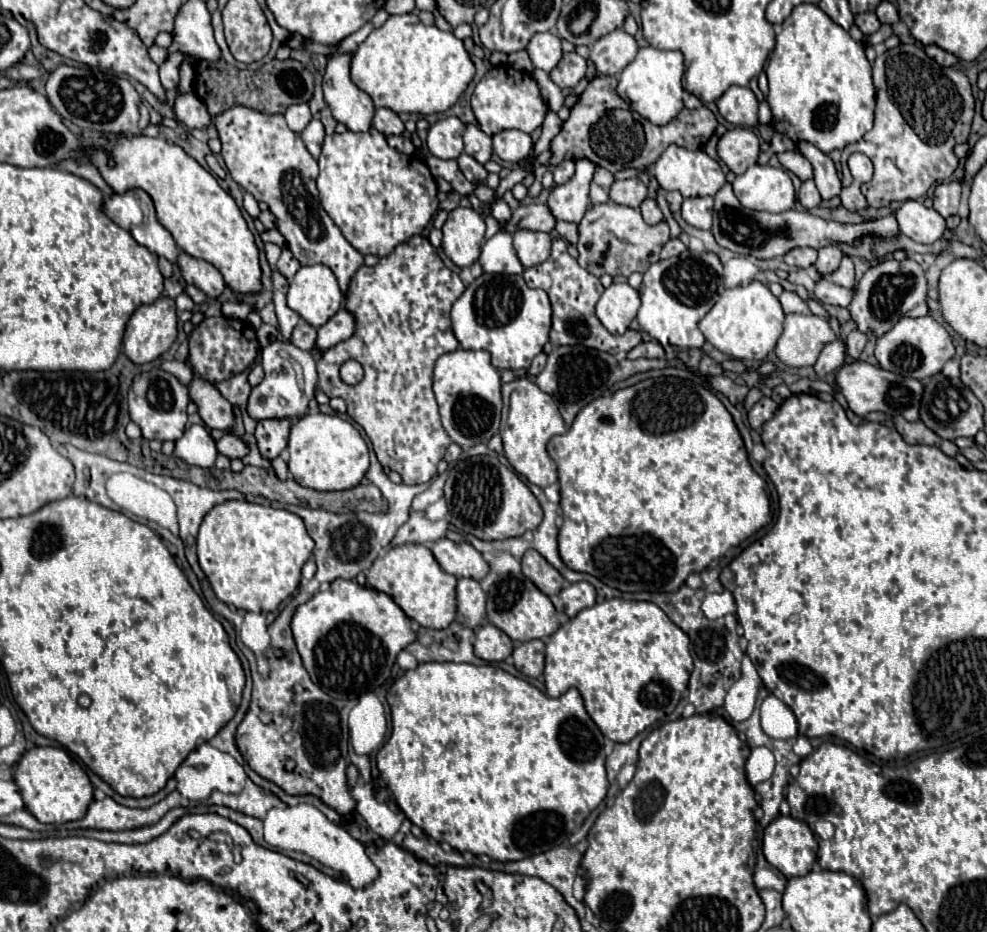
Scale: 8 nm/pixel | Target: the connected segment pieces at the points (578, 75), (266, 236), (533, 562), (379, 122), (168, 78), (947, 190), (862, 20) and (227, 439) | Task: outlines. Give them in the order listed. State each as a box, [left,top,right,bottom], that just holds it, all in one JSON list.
[[549,51,587,89],[261,228,286,248],[521,549,565,597],[373,109,405,135],[159,53,189,89],[933,181,961,217],[855,13,879,35],[217,433,247,459]]

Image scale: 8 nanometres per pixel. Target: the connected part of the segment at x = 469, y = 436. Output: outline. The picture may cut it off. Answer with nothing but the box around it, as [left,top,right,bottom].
[433,349,501,449]

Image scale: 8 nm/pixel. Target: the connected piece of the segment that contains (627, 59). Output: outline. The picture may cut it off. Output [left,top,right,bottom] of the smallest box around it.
[591,29,637,75]

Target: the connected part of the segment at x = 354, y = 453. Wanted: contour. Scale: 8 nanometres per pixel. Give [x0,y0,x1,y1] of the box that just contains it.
[289,415,369,491]

